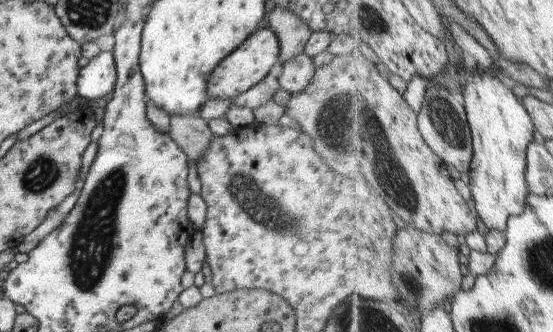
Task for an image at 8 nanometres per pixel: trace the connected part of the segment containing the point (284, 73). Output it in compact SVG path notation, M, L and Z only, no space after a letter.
M304 51L294 55L275 68L279 88L290 95L299 90L303 91L305 84L310 82L315 68L311 58Z

